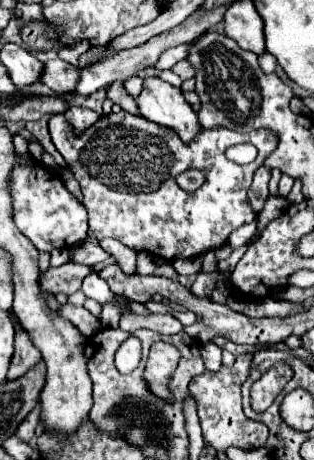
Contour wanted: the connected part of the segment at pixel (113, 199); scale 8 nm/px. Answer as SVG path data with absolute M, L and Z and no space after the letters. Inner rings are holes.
M125 110L101 116L79 136L65 122L65 116L57 114L49 120L49 134L81 186L83 204L89 212L89 236L95 240L115 238L135 252L145 250L165 260L197 258L209 250L217 250L233 230L253 222L255 212L247 190L253 172L277 148L277 134L271 130L241 134L223 126L213 126L213 130L201 128L201 134L185 144L173 130L165 130L165 126L157 126ZM241 142L251 142L259 150L257 158L247 166L227 160L223 152L223 148ZM193 168L205 174L205 182L197 192L187 192L175 178Z

